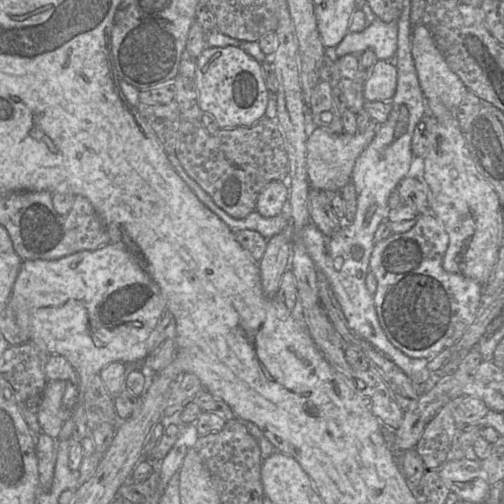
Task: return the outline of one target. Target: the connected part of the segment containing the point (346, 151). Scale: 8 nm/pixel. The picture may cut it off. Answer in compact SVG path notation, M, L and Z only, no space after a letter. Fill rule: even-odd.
M371 121L367 129L363 132L341 134L328 132L317 127L306 141L306 167L309 184L313 190L325 192L339 192L351 180L351 173L354 164L379 131L382 124Z

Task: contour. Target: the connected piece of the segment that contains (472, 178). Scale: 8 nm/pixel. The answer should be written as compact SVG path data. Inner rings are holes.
M431 105L428 114L433 118L433 133L423 157L421 180L426 187L429 212L441 221L449 238L442 267L449 273L470 278L483 287L498 259L501 224L499 200L470 156L455 110L449 110L444 105Z

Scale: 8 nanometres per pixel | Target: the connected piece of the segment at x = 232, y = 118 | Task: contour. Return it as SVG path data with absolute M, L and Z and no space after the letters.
M241 47L204 48L196 61L194 81L200 109L211 114L220 129L250 127L265 114L269 91L263 79L261 63Z

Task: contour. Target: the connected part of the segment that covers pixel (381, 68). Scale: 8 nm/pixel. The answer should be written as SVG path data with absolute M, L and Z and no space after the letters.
M378 60L364 82L366 101L391 101L397 86L397 68L385 60Z

